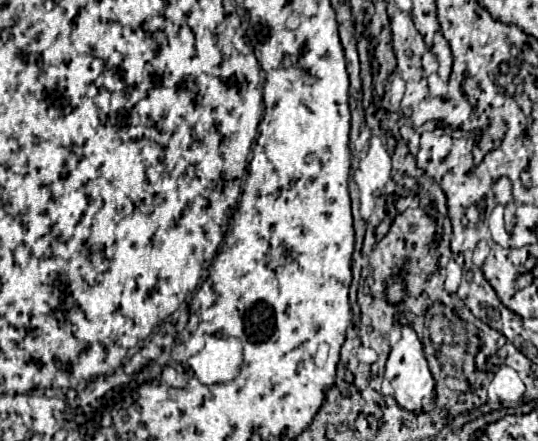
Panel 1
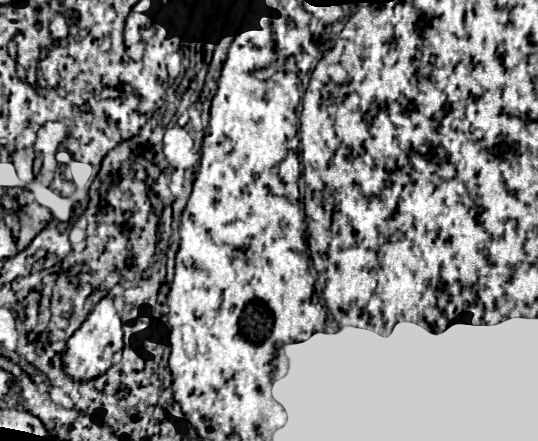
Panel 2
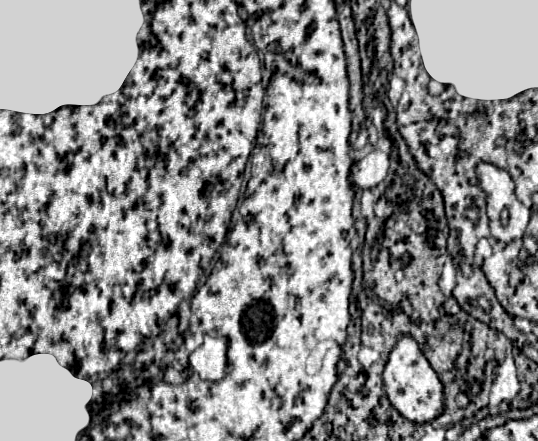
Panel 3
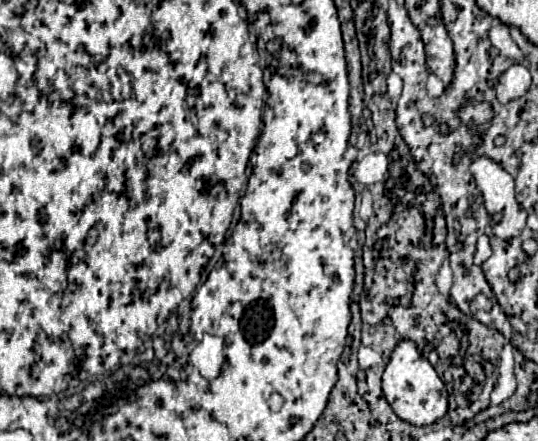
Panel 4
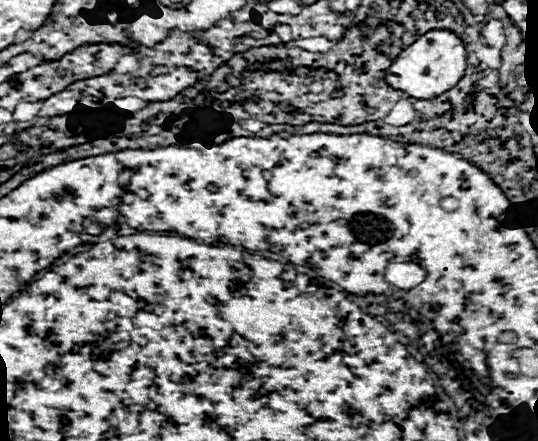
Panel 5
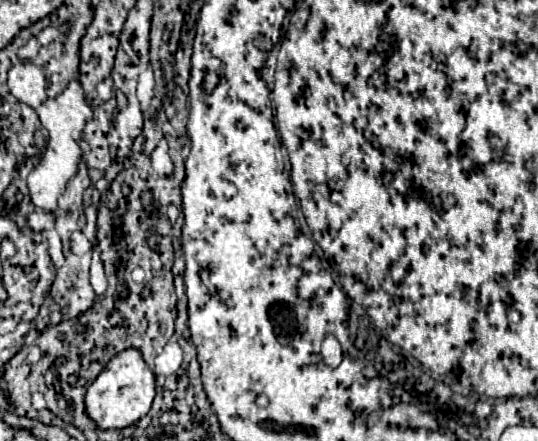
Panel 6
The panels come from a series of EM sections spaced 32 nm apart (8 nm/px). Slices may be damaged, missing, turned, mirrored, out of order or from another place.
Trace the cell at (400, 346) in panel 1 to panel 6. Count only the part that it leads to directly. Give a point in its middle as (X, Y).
(122, 393)

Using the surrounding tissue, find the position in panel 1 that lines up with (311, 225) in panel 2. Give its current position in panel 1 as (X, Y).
(226, 215)

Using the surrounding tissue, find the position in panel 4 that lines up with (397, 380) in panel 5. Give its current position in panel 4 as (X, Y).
(102, 339)

